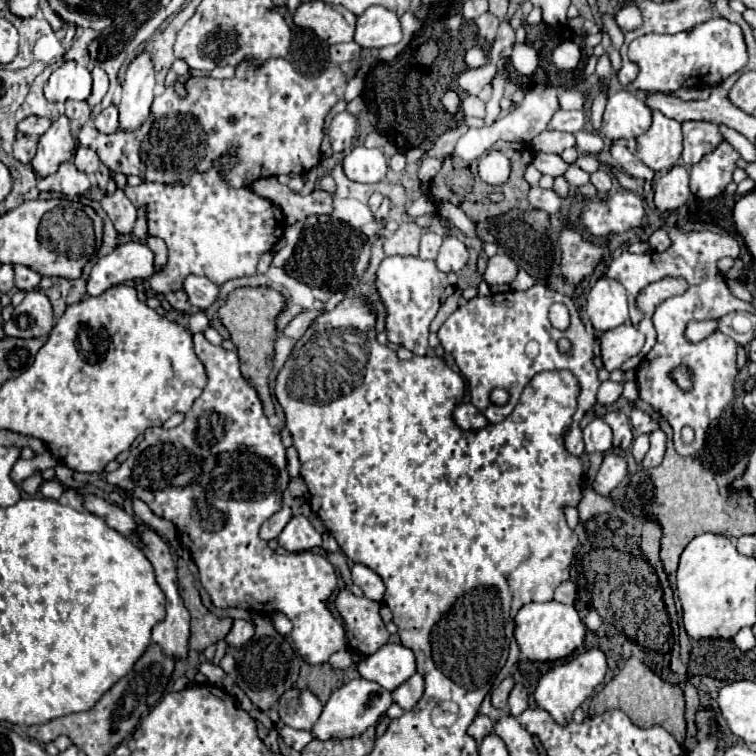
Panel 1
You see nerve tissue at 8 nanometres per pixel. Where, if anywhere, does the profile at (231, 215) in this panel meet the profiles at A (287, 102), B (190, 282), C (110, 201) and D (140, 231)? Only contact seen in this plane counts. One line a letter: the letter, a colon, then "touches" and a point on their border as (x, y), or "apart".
A: touches (204, 172)
B: touches (199, 275)
C: touches (129, 199)
D: touches (146, 216)

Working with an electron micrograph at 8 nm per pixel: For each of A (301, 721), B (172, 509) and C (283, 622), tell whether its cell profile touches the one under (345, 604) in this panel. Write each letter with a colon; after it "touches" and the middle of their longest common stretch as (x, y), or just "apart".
A: apart
B: touches (345, 635)
C: apart

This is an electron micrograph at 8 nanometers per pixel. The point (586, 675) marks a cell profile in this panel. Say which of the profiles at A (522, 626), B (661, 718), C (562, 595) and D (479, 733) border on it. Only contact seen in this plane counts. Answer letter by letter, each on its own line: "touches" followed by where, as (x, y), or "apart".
A: touches (565, 659)
B: touches (596, 690)
C: apart
D: apart

